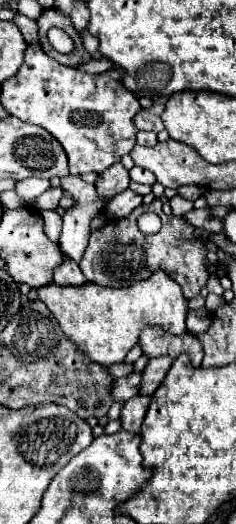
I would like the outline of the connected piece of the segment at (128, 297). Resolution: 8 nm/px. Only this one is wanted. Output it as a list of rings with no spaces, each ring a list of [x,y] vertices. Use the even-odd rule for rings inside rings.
[[[156,271],[150,279],[134,283],[132,287],[104,287],[94,283],[84,287],[62,287],[50,283],[38,289],[38,297],[56,317],[68,339],[72,339],[80,351],[88,353],[92,361],[106,367],[122,363],[128,351],[138,343],[140,331],[148,325],[160,325],[174,335],[186,333],[188,301],[182,295],[182,287],[164,271]]]

